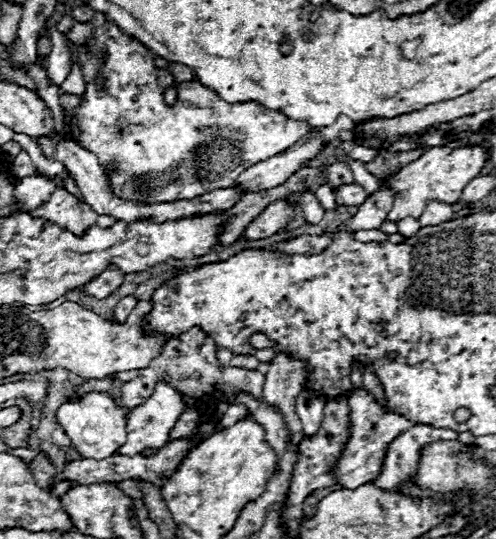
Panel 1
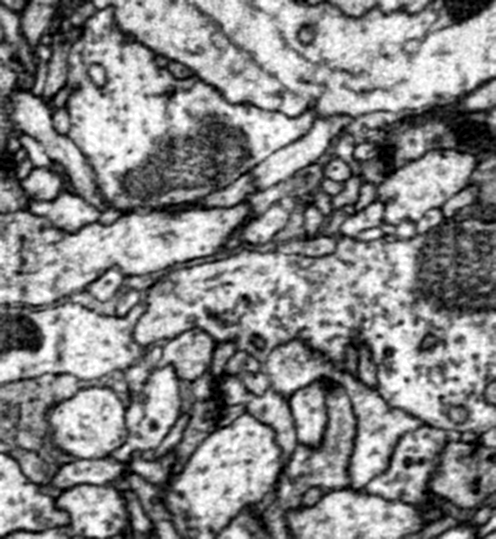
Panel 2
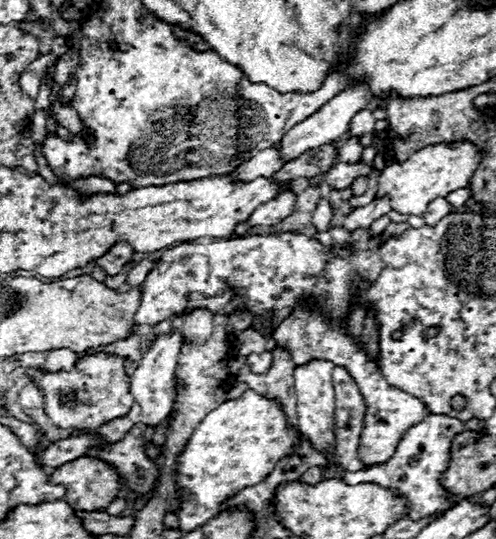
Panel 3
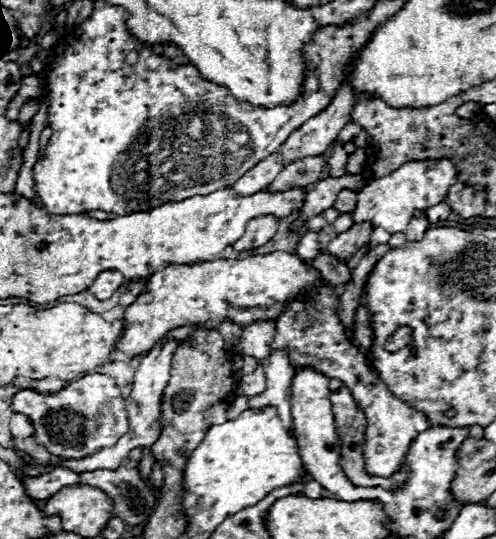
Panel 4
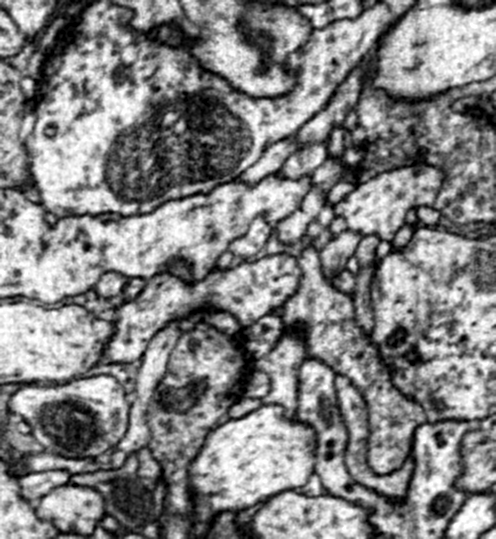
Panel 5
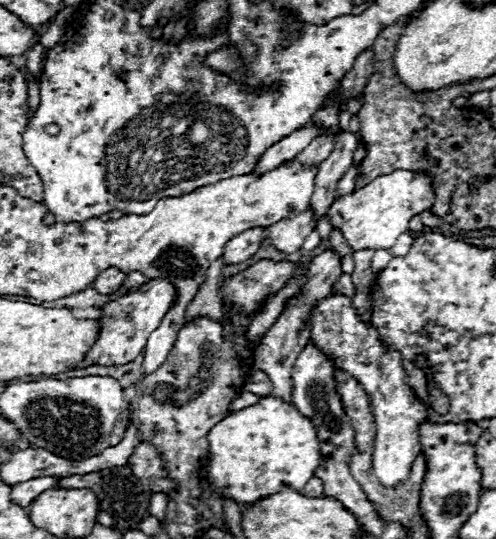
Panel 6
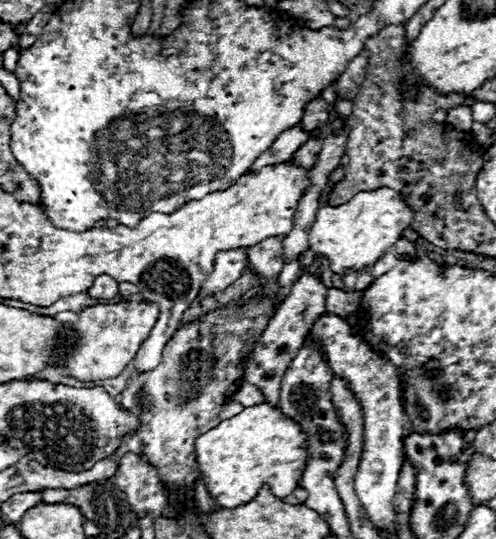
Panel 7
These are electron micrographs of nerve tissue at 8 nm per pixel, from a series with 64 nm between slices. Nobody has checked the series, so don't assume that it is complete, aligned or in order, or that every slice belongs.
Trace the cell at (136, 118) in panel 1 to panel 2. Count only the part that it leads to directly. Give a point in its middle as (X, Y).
(149, 150)

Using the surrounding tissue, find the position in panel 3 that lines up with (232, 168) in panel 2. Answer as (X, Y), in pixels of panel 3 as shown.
(247, 147)

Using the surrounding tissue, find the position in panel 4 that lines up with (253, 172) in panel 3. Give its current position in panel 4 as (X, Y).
(240, 192)

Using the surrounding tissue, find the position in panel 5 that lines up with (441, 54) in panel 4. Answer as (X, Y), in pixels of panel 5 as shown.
(439, 52)

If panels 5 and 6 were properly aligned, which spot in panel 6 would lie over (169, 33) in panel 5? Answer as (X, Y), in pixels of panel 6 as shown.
(173, 40)

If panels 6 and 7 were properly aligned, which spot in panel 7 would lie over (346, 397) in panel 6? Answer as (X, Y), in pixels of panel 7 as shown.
(333, 408)

